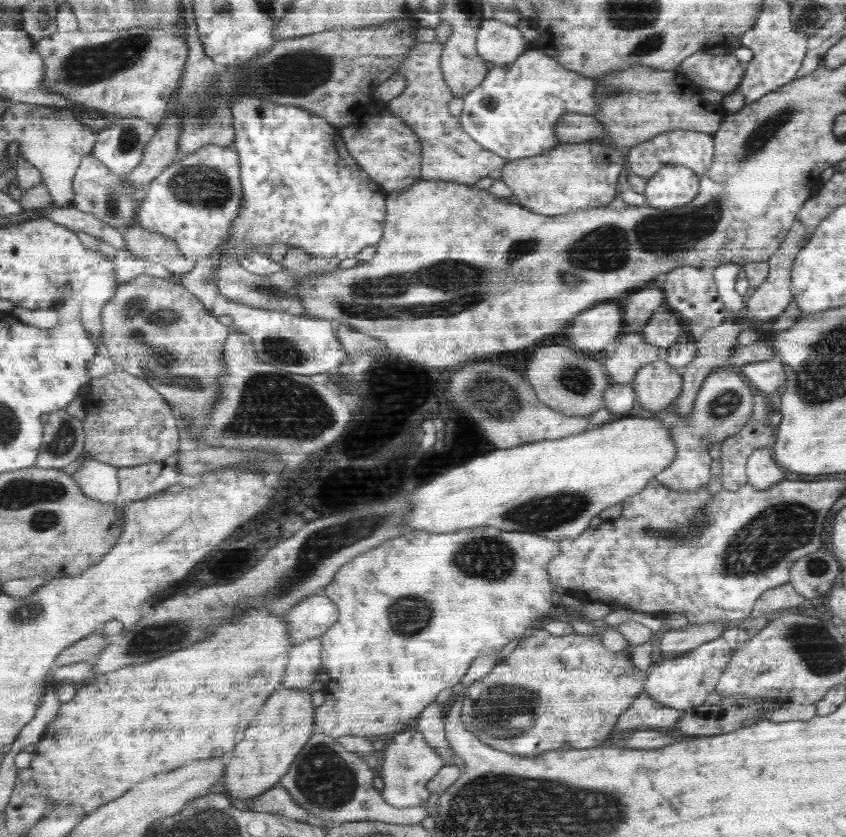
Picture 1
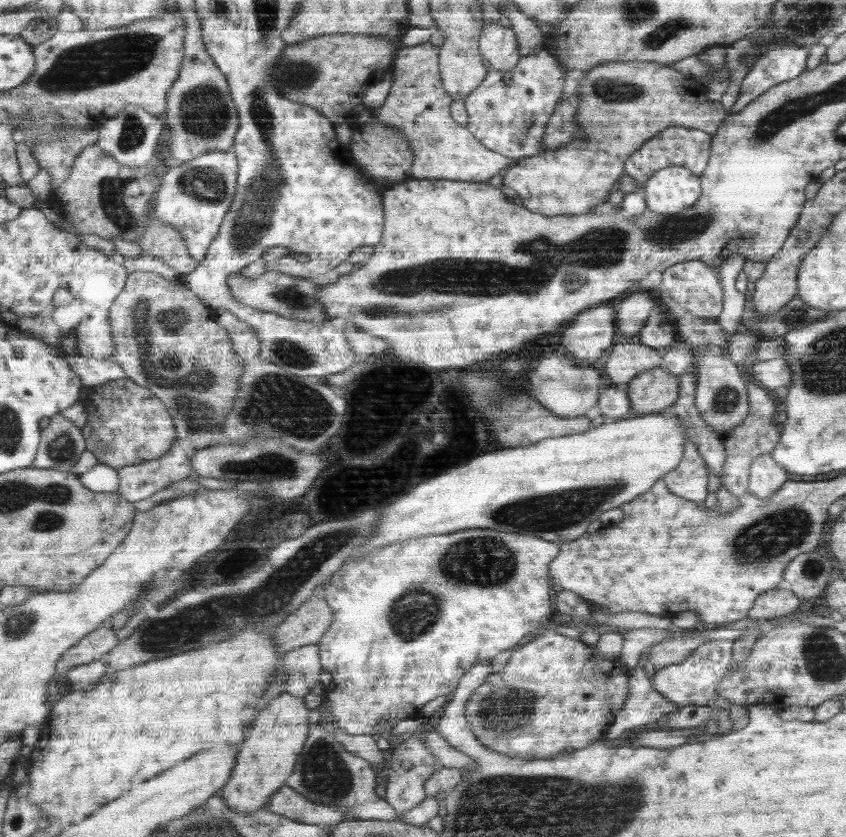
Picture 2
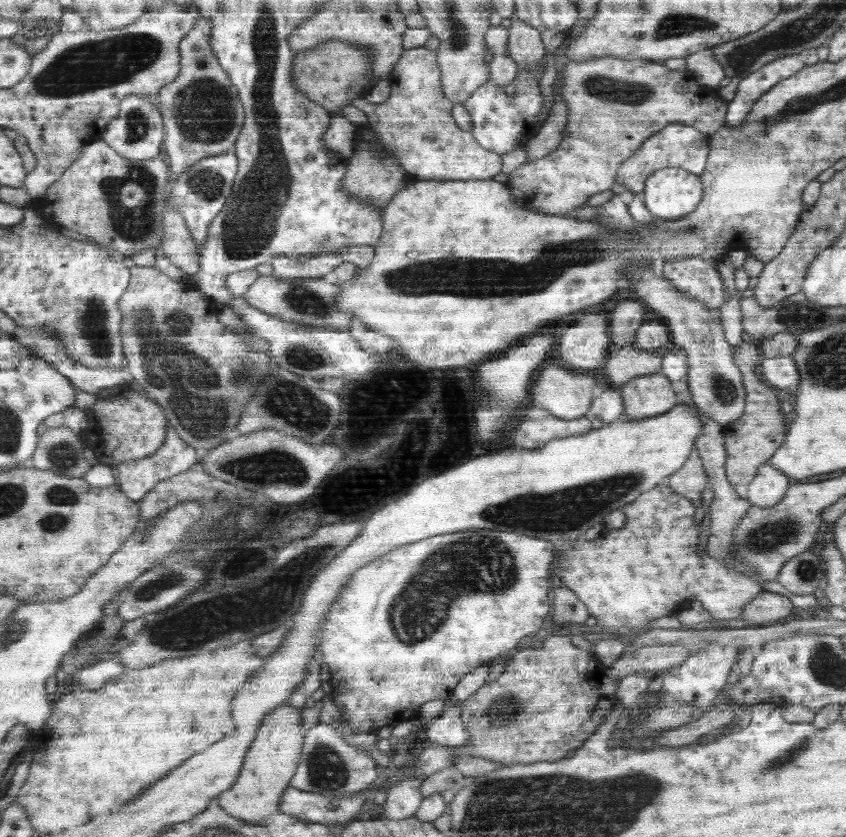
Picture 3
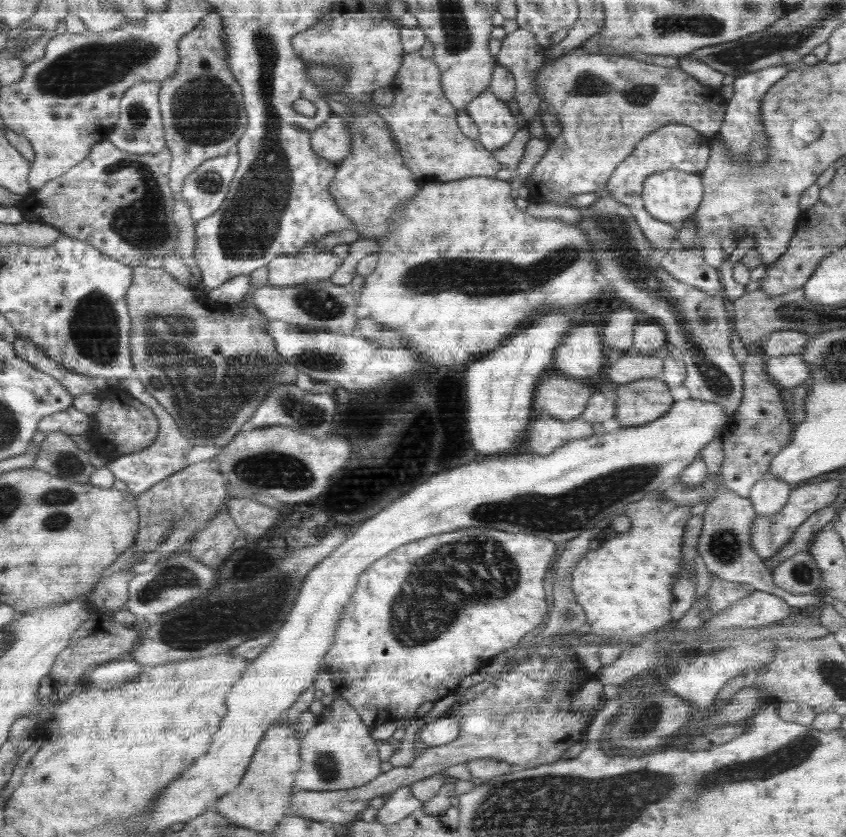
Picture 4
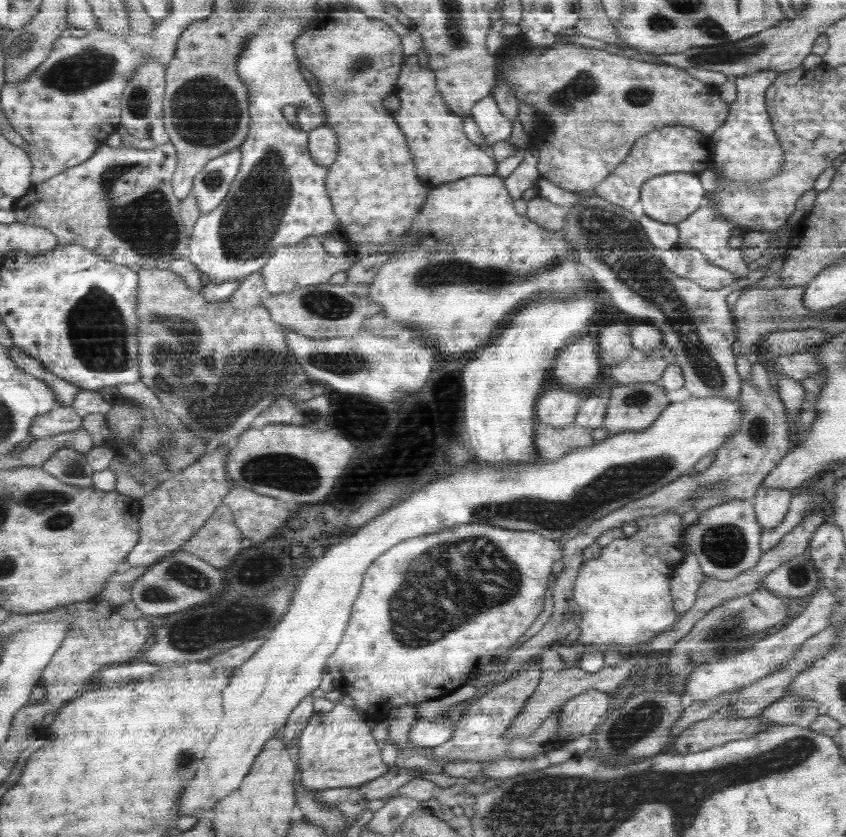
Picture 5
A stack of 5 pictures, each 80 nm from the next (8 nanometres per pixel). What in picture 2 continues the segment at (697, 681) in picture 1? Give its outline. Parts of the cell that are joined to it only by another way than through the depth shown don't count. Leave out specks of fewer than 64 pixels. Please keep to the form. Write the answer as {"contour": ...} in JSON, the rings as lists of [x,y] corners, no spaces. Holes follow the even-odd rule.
{"contour":[[[706,641],[682,662],[649,671],[649,674],[653,689],[679,707],[688,704],[704,706],[710,698],[714,698],[716,686],[723,682],[728,668],[730,668],[730,641]]]}

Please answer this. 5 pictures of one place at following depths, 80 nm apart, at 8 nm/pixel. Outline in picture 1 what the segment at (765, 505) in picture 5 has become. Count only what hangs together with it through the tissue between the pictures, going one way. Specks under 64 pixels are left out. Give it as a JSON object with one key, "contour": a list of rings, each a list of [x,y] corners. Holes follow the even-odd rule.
{"contour":[[[759,448],[751,454],[746,463],[747,482],[760,489],[771,486],[789,477],[788,472],[775,462],[772,448]]]}

